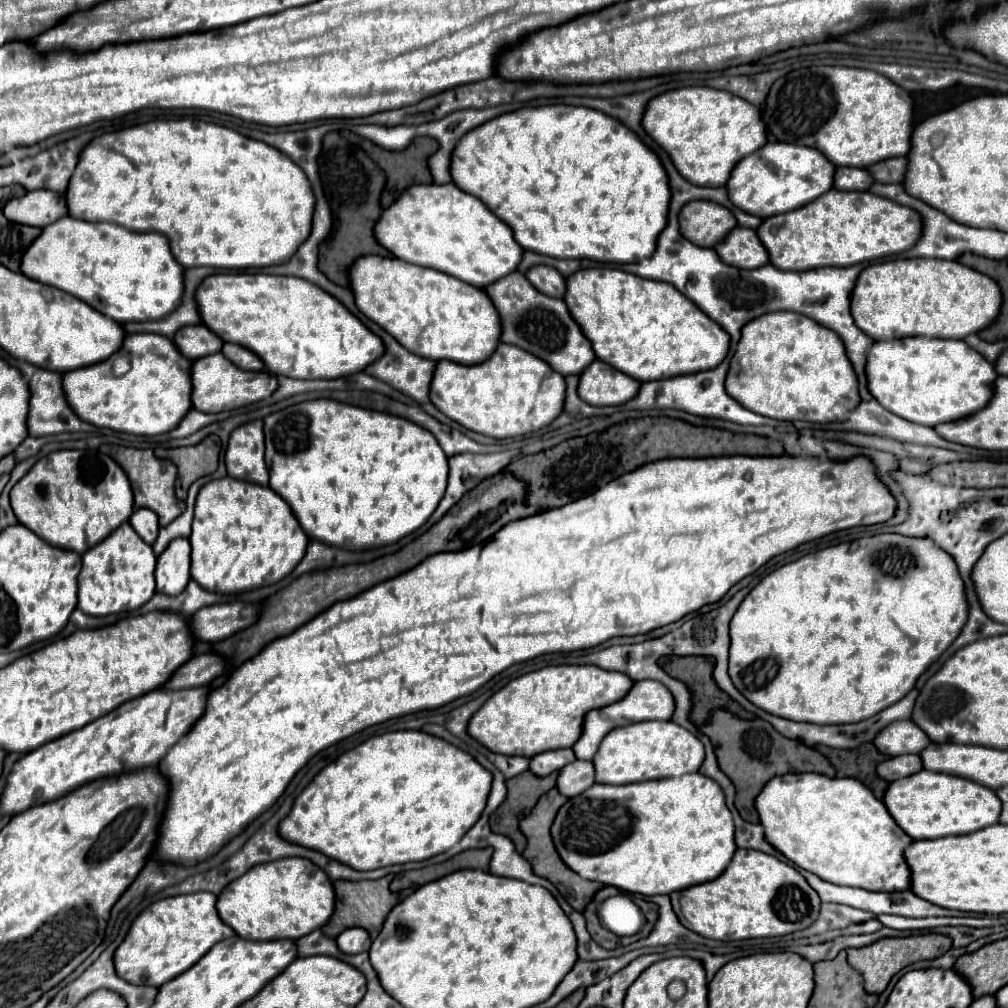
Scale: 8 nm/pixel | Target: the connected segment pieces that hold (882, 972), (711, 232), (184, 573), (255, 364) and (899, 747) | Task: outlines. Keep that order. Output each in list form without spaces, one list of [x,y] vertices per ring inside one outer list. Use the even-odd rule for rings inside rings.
[[[924,934],[924,936],[908,936],[908,938],[882,938],[874,944],[862,948],[848,948],[848,964],[862,972],[864,988],[868,994],[882,994],[896,972],[914,964],[918,960],[932,960],[936,956],[946,954],[952,948],[952,938],[942,934]]]
[[[692,200],[684,204],[678,214],[678,222],[682,236],[704,248],[718,244],[718,240],[722,240],[736,226],[736,218],[728,208],[708,200]]]
[[[176,538],[158,556],[156,562],[156,592],[176,596],[190,580],[190,542]]]
[[[224,344],[224,346],[222,346],[222,354],[224,354],[232,364],[236,364],[240,370],[248,370],[248,372],[260,372],[260,370],[264,370],[262,360],[260,360],[254,352],[246,350],[246,348],[242,348],[242,346]]]
[[[910,720],[890,722],[874,738],[876,750],[886,756],[920,754],[928,744],[930,740],[926,738],[926,734],[922,734],[922,730],[918,730],[918,726],[914,726],[914,722]]]

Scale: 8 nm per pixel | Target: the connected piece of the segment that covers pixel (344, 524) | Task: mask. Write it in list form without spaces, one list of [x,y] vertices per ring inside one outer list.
[[[320,398],[320,400],[300,402],[300,404],[288,406],[284,410],[278,410],[274,414],[268,414],[264,418],[264,436],[266,436],[266,466],[270,472],[270,488],[274,492],[278,492],[290,504],[294,516],[298,518],[300,526],[308,534],[308,538],[330,544],[330,546],[338,546],[344,550],[370,550],[370,548],[398,542],[400,538],[418,530],[430,518],[430,514],[436,510],[438,502],[442,500],[442,496],[446,492],[448,458],[440,450],[438,440],[426,428],[422,428],[422,426],[418,426],[406,418],[400,418],[400,416],[392,416],[392,414],[384,414],[384,412],[376,412],[376,410],[364,410],[358,406]]]

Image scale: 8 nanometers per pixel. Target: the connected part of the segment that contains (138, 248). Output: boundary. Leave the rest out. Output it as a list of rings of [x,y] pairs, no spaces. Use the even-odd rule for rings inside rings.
[[[70,216],[42,228],[42,234],[24,252],[20,272],[80,298],[120,324],[164,318],[176,310],[184,290],[184,268],[174,262],[162,234],[130,232],[112,222],[86,222]]]

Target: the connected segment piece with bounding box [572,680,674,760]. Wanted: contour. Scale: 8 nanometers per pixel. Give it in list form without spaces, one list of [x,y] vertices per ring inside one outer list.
[[[640,680],[640,682],[634,682],[632,688],[628,690],[628,694],[610,704],[610,706],[604,706],[604,708],[598,708],[598,710],[590,710],[584,718],[584,724],[582,724],[582,736],[578,738],[578,742],[572,746],[574,754],[578,760],[592,760],[596,750],[598,750],[598,744],[602,742],[602,738],[616,726],[626,726],[626,724],[632,724],[632,722],[640,722],[640,720],[670,720],[670,714],[674,712],[674,698],[672,694],[668,692],[668,688],[664,688],[664,684],[656,682],[656,680]]]

